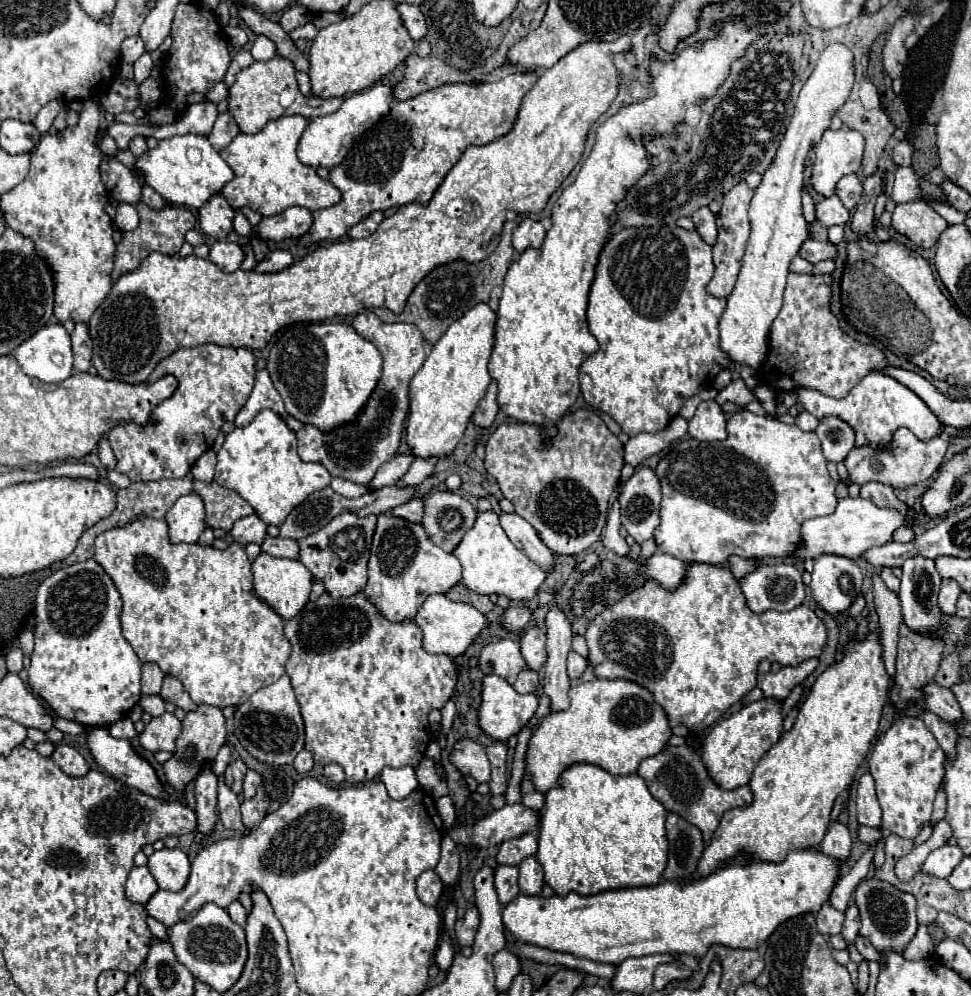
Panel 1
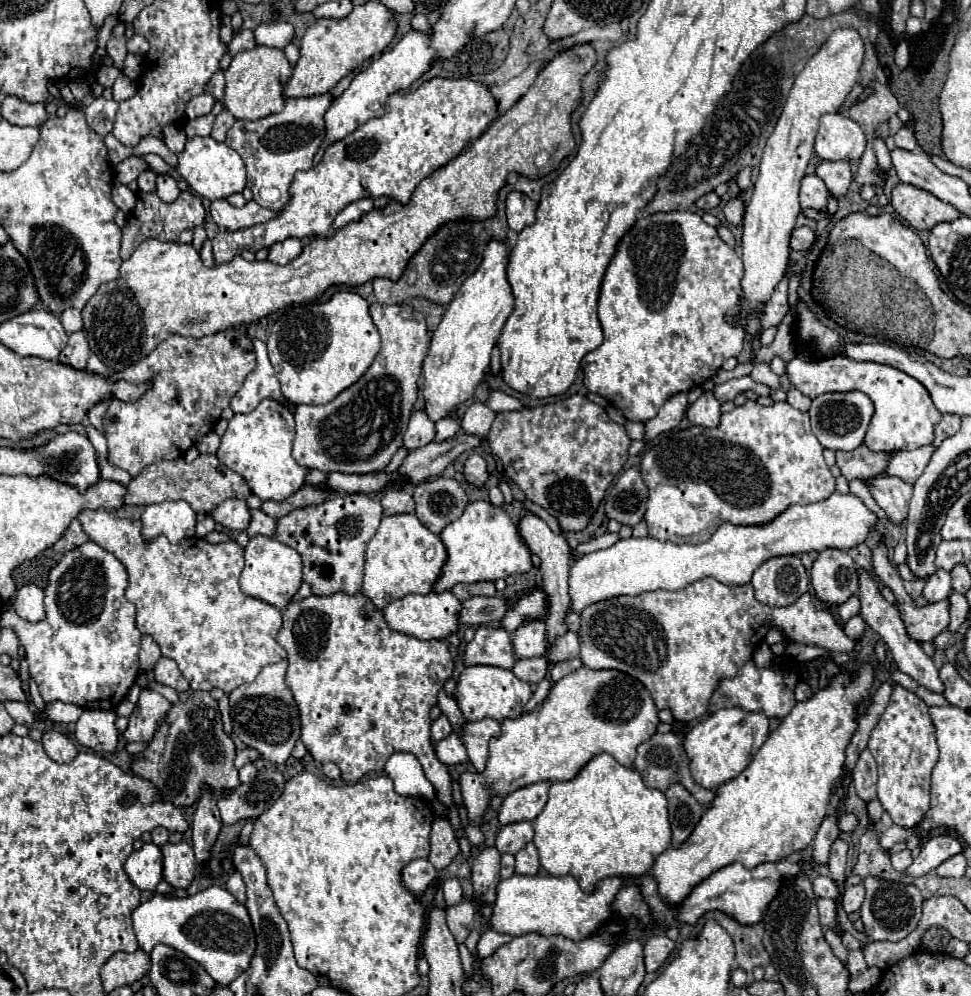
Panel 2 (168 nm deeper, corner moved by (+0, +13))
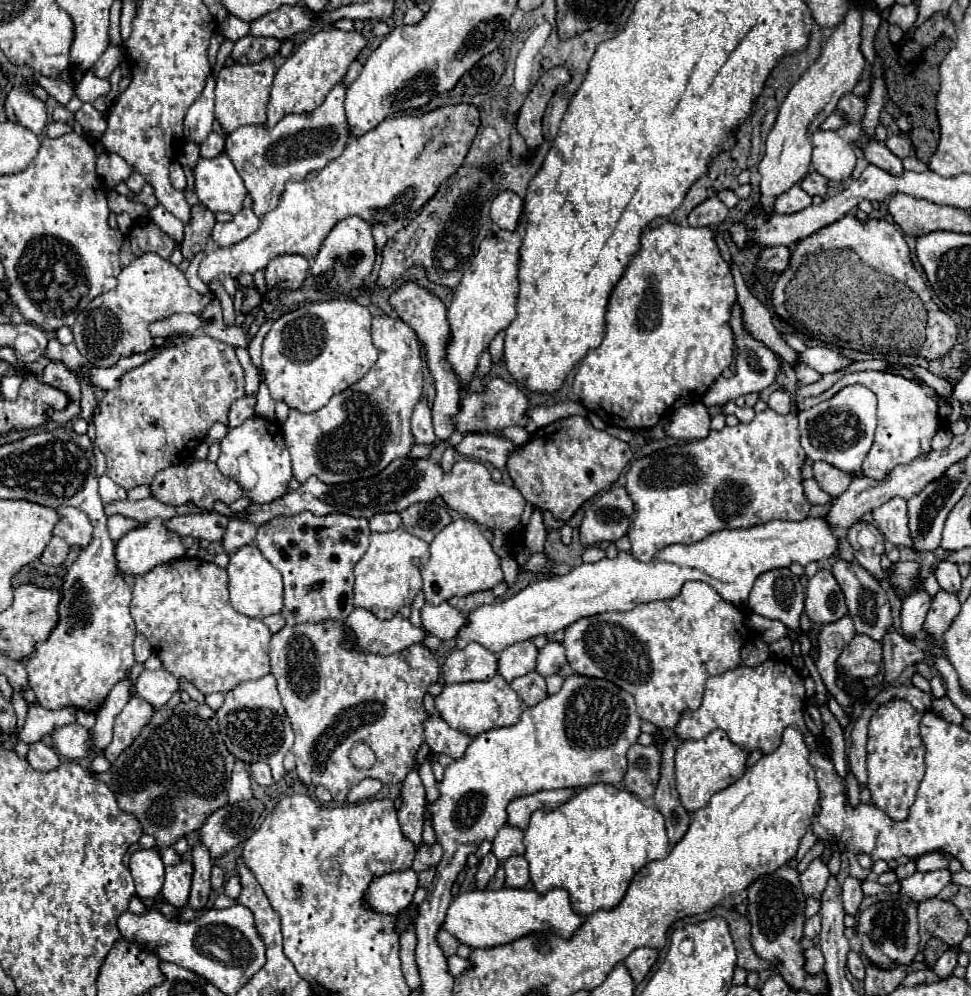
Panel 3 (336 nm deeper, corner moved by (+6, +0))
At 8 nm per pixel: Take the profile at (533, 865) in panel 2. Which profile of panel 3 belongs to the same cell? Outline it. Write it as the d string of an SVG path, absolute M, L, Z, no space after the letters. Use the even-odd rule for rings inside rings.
M514 855L504 861L506 871L506 887L526 887L530 883L530 869L528 861L522 855Z

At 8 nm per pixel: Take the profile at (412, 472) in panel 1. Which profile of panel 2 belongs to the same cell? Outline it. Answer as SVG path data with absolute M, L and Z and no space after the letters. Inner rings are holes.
M450 412L446 418L436 422L436 438L434 438L434 442L444 442L444 440L452 438L458 430L460 430L460 418L456 416L456 412Z

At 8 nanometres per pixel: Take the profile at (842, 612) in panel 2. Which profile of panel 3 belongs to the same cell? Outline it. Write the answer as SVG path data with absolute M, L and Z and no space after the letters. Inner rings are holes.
M850 615L842 617L840 621L828 623L822 627L820 631L820 657L818 657L818 673L826 685L826 689L836 697L836 701L840 705L844 705L844 709L850 713L852 711L852 699L846 697L844 691L838 689L836 679L838 679L838 671L836 671L836 659L840 655L840 651L850 643L850 639L854 637L854 625Z

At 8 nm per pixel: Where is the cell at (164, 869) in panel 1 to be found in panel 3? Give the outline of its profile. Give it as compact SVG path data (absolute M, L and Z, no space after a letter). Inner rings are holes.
M180 861L172 867L166 867L162 897L174 907L184 907L190 893L190 879L192 879L192 863Z

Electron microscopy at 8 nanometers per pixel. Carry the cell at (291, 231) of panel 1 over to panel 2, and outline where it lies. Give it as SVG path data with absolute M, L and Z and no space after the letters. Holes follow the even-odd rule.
M216 200L216 202L210 204L210 214L212 214L214 222L222 230L250 228L250 226L262 224L262 222L266 222L266 220L270 220L270 218L276 216L276 212L262 208L254 200L246 202L246 206L242 206L242 208L230 206L226 200Z

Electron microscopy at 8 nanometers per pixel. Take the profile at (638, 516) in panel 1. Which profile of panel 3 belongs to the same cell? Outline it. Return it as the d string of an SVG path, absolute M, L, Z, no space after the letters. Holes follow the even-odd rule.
M624 487L610 489L590 509L586 509L580 525L582 545L590 547L600 541L618 541L628 533L632 513L634 505L628 491Z

